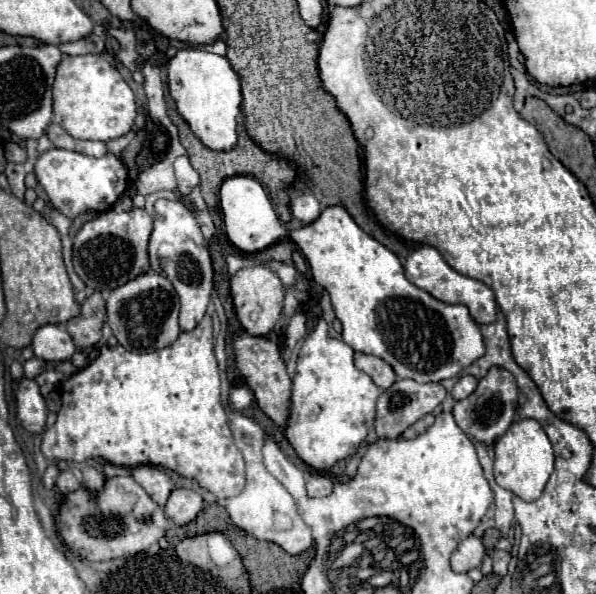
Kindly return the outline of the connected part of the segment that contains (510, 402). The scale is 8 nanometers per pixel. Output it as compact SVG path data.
M492 366L488 374L478 382L478 388L468 398L456 402L454 418L470 440L492 444L500 434L508 430L516 414L516 408L518 408L518 386L514 376L506 368Z

